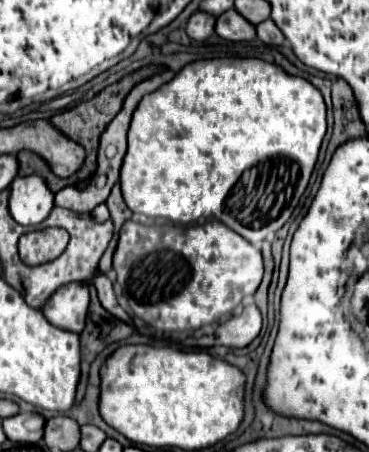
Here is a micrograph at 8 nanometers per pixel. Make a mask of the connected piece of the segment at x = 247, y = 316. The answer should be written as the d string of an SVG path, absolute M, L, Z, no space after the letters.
M256 305L244 307L242 315L230 317L216 331L216 339L226 347L246 347L252 343L262 329L262 315Z

